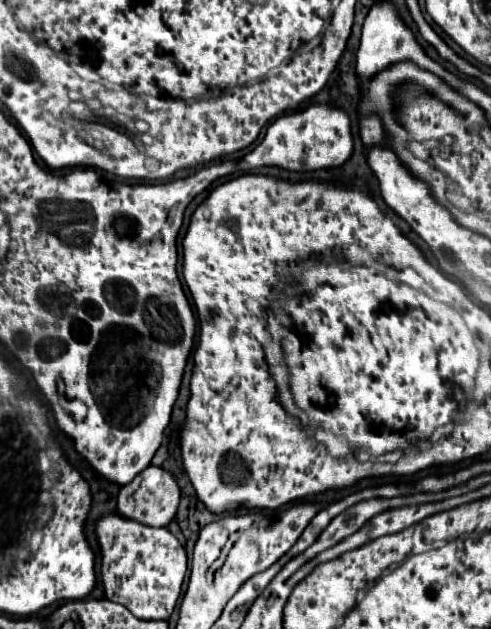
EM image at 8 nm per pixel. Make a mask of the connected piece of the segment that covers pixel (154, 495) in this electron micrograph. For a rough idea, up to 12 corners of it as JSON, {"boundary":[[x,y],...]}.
{"boundary":[[148,466],[120,488],[116,510],[144,526],[166,528],[180,488]]}

